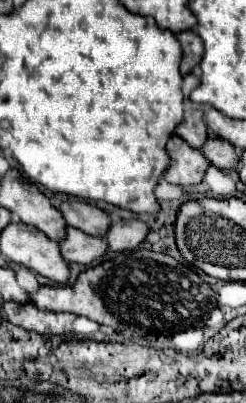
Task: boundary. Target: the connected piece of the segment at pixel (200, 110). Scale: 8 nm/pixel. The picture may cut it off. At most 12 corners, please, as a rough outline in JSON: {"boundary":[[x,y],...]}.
{"boundary":[[185,99],[185,119],[175,131],[201,149],[209,129],[205,107]]}

